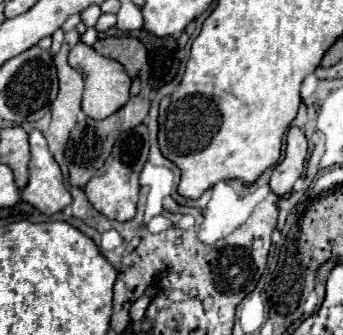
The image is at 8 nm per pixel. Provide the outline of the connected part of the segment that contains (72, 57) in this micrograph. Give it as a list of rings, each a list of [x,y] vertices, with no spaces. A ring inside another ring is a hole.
[[[79,42],[77,46],[73,46],[69,50],[69,66],[79,70],[83,74],[83,80],[85,80],[85,92],[83,92],[83,100],[81,100],[81,108],[83,108],[85,116],[89,116],[93,120],[103,120],[127,104],[131,78],[119,62],[103,58],[91,46]]]

